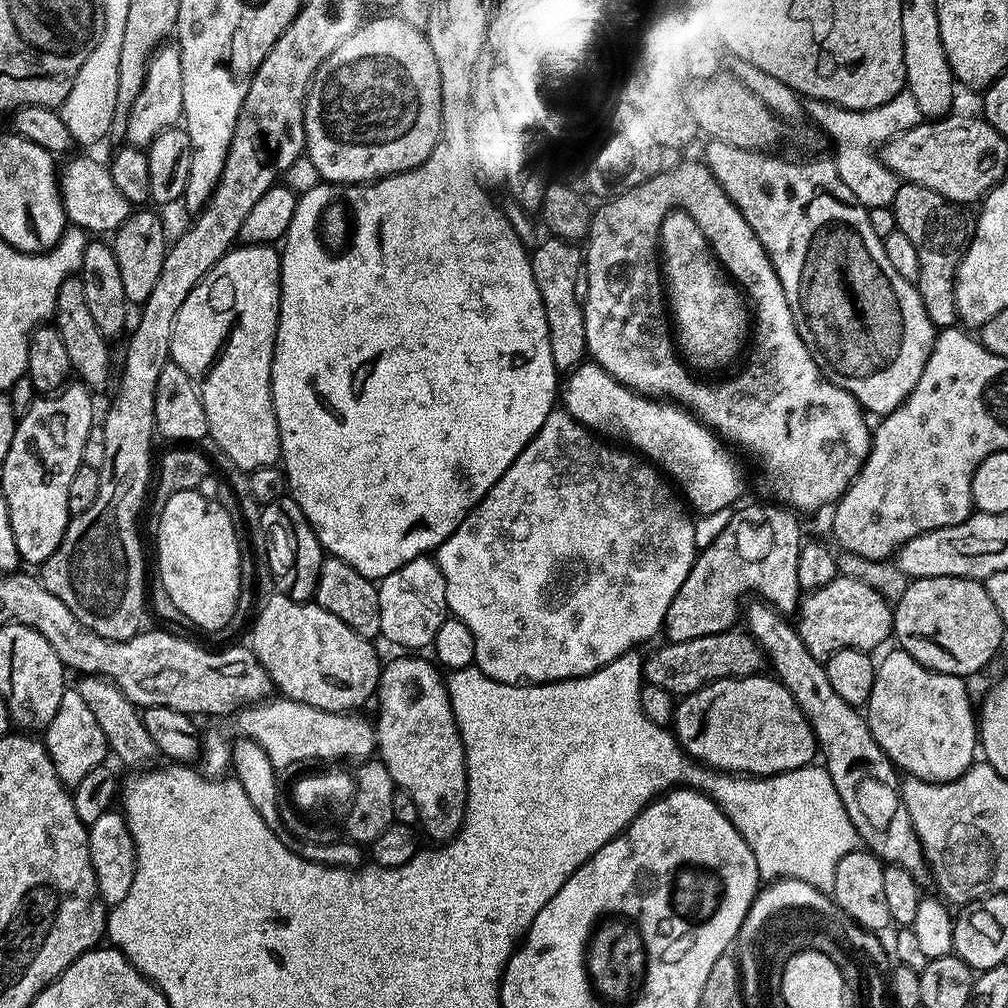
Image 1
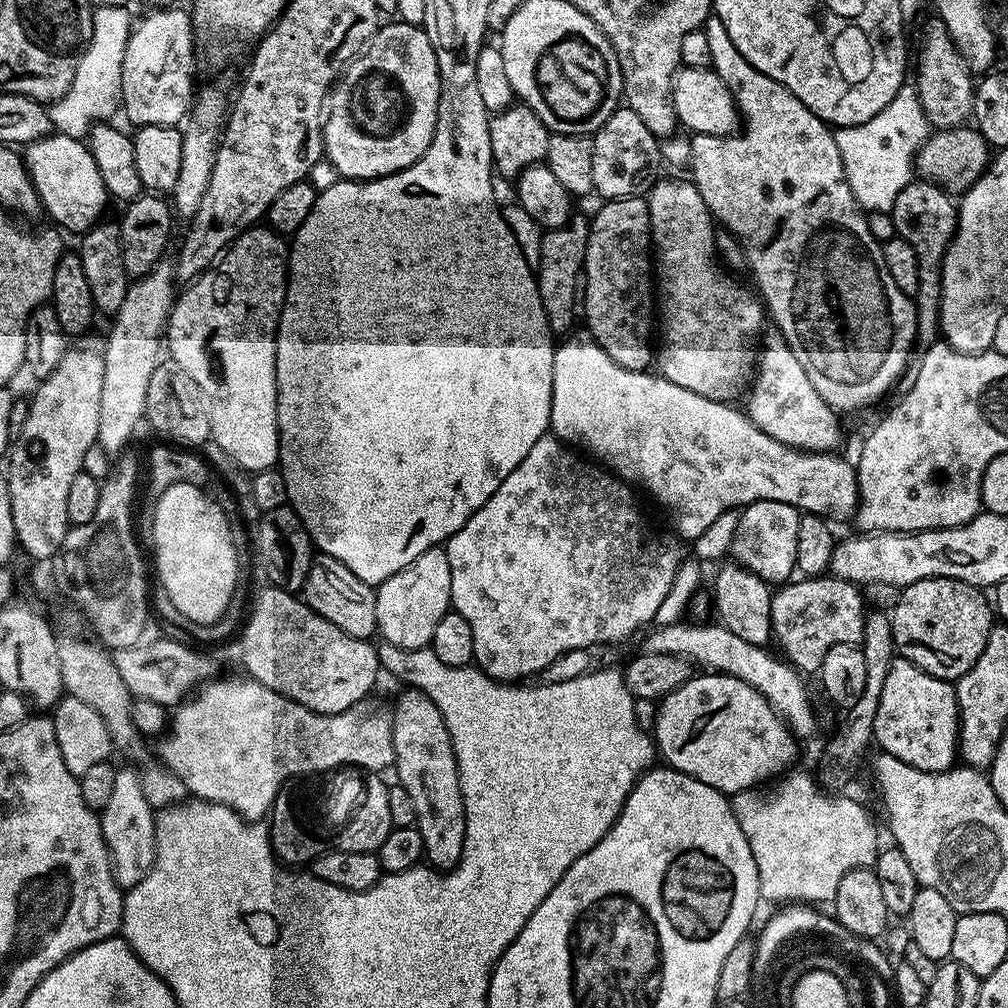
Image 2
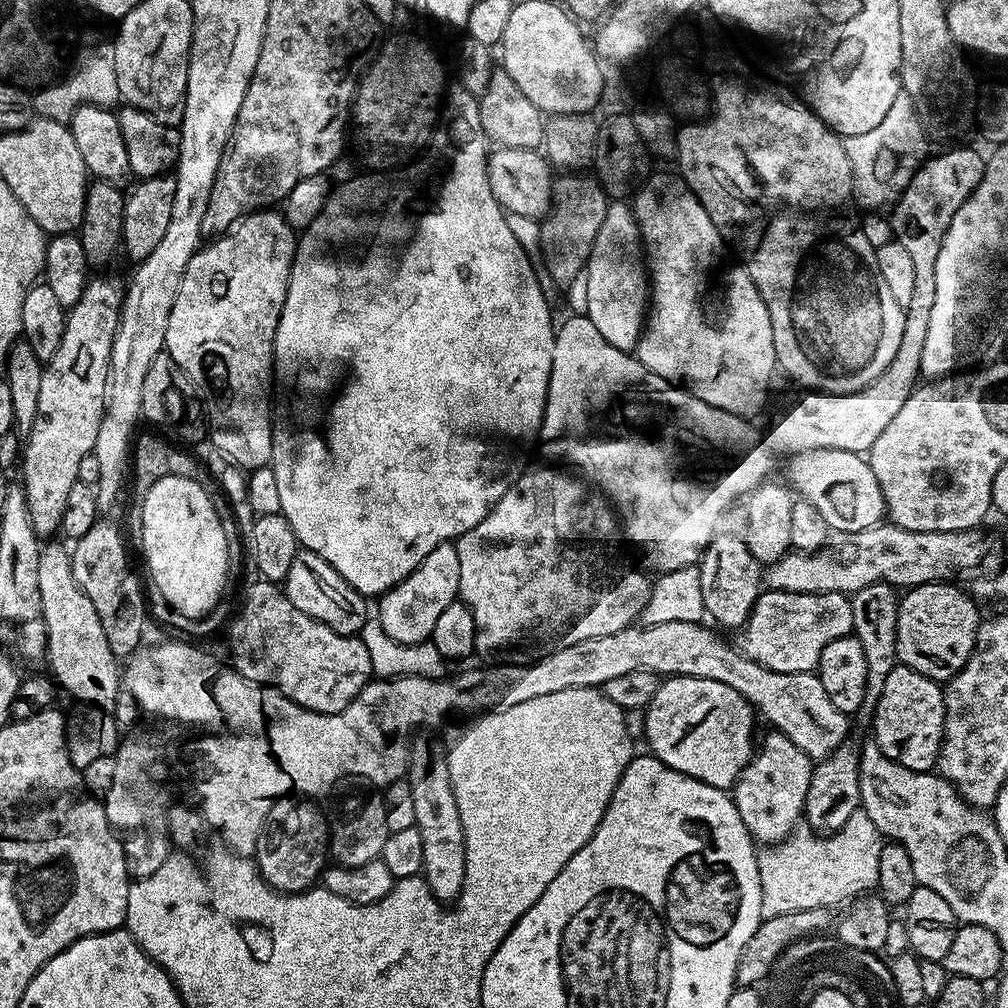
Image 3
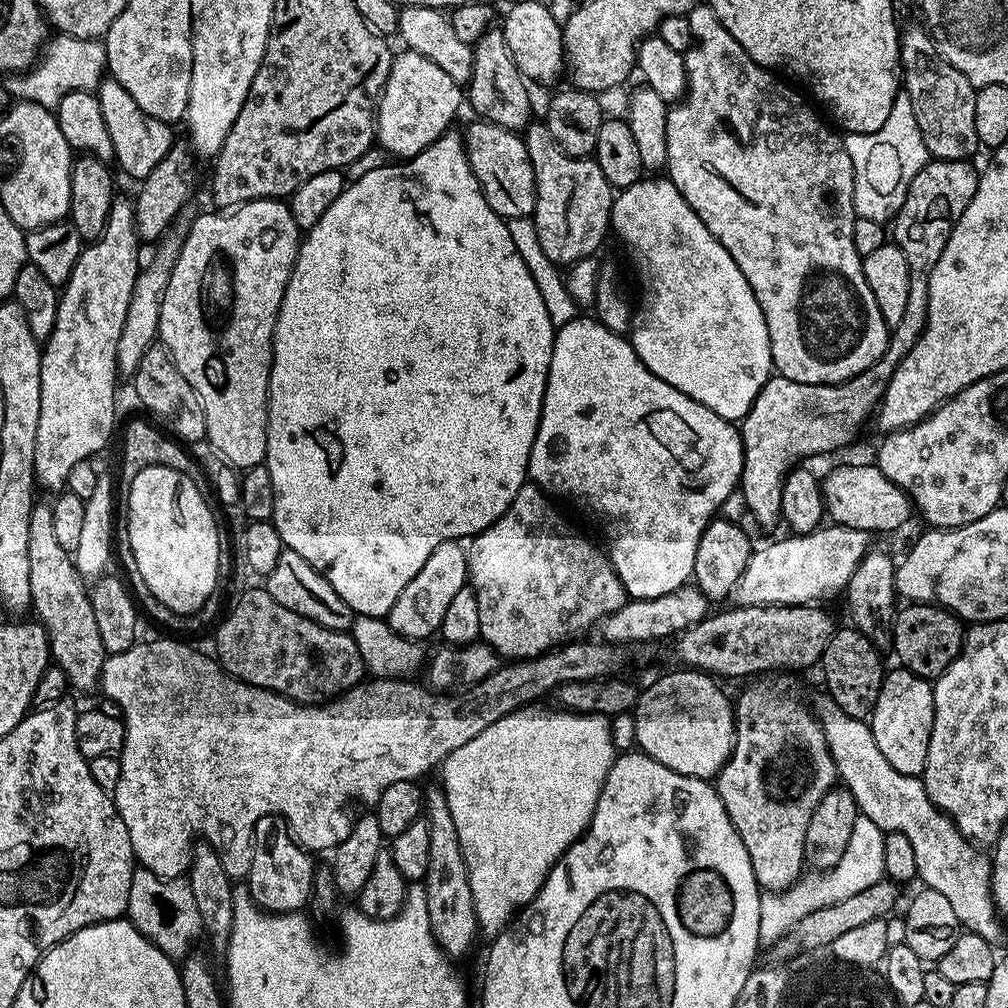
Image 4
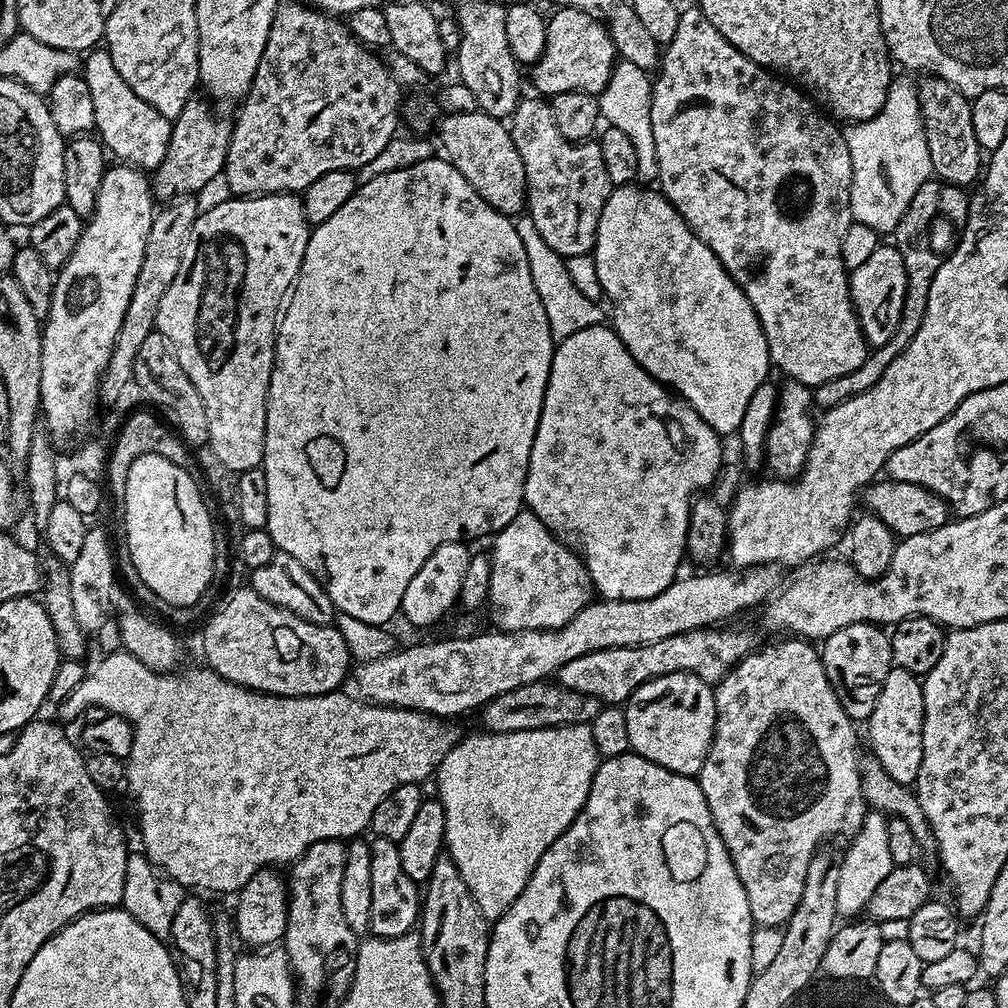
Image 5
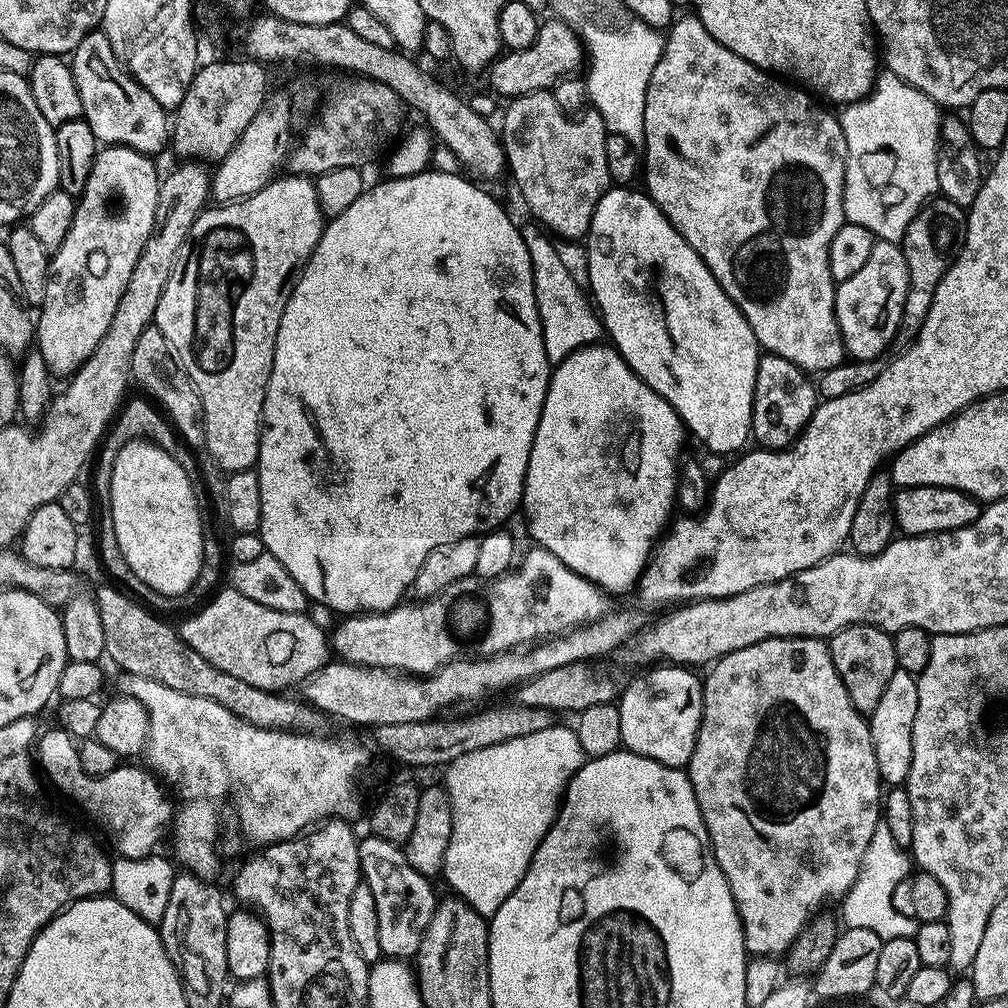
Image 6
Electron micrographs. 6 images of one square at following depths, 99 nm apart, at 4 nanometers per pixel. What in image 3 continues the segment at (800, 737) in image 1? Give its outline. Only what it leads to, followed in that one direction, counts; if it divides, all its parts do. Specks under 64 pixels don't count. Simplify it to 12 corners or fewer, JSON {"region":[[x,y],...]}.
{"region":[[670,676],[645,711],[651,755],[731,789],[754,755],[751,704]]}

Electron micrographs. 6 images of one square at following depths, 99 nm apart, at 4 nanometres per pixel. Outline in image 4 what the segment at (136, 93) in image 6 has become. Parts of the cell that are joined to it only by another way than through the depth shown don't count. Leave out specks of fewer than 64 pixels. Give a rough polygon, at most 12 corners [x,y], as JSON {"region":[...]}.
{"region":[[101,80],[96,97],[115,163],[145,180],[174,143],[126,86]]}

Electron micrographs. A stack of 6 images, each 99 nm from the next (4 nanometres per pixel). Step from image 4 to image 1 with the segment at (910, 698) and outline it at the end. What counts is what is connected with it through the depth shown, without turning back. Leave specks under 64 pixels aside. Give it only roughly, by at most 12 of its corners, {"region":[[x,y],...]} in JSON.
{"region":[[895,650],[866,719],[901,773],[945,784],[978,756],[959,676]]}

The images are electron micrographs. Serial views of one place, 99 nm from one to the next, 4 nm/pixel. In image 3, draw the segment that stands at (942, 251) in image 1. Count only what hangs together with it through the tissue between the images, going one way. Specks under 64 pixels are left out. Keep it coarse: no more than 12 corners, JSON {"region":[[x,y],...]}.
{"region":[[985,157],[925,159],[890,212],[914,265],[894,362],[862,390],[805,391],[773,453],[867,454],[918,386],[934,266]]}

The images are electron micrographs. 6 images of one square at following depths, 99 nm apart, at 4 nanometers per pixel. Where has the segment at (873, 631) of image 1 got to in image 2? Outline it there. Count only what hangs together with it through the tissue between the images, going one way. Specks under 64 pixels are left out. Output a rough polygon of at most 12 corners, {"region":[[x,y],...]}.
{"region":[[831,574],[772,594],[783,659],[816,674],[830,646],[860,644],[857,585]]}

